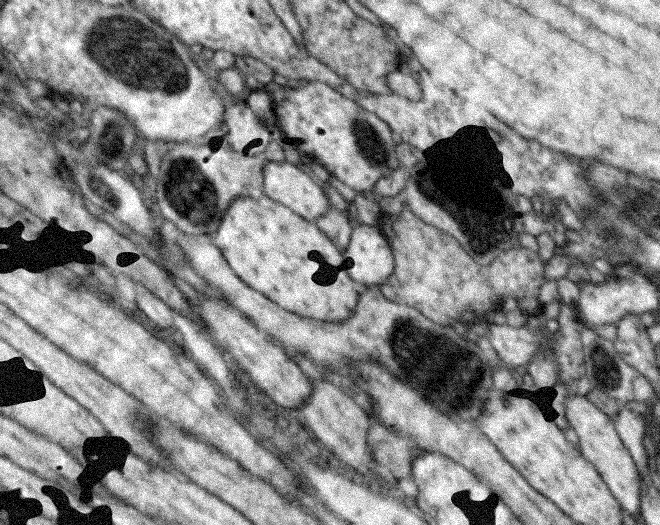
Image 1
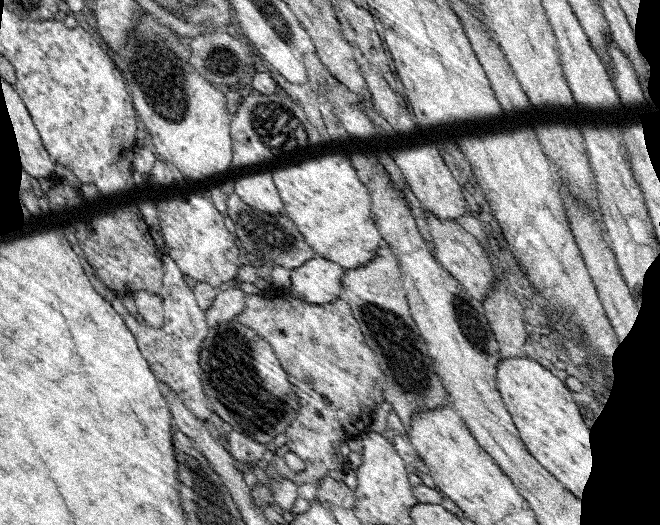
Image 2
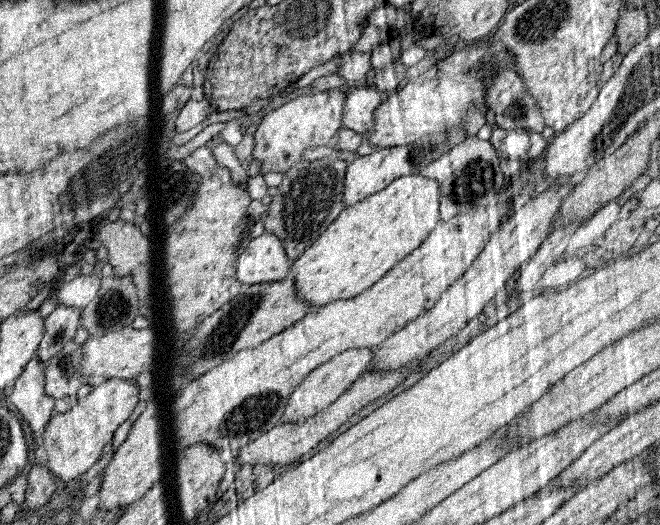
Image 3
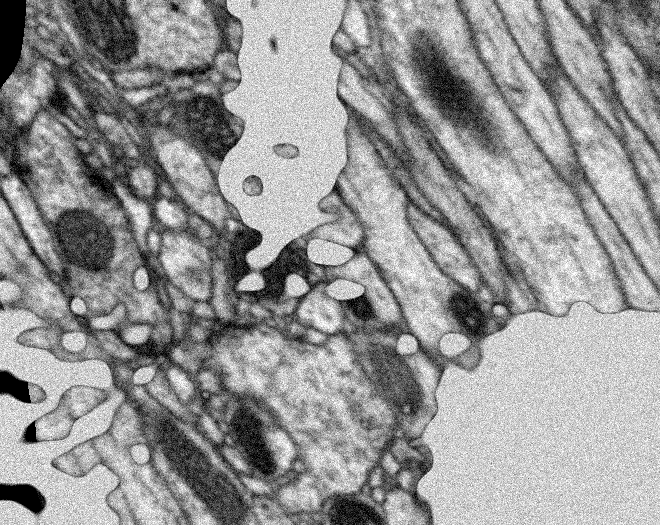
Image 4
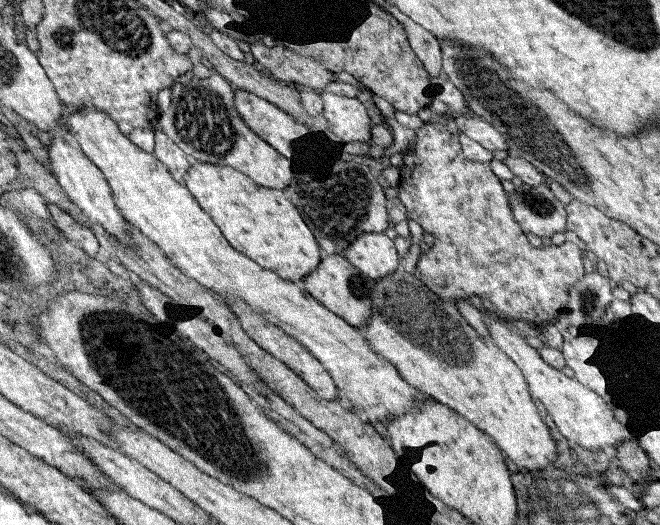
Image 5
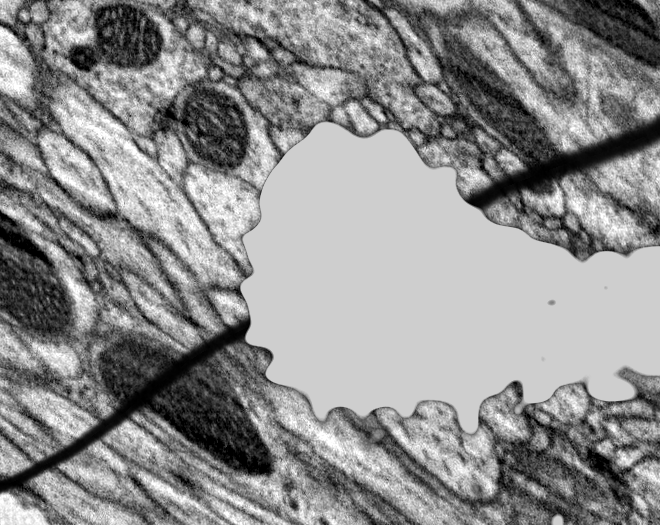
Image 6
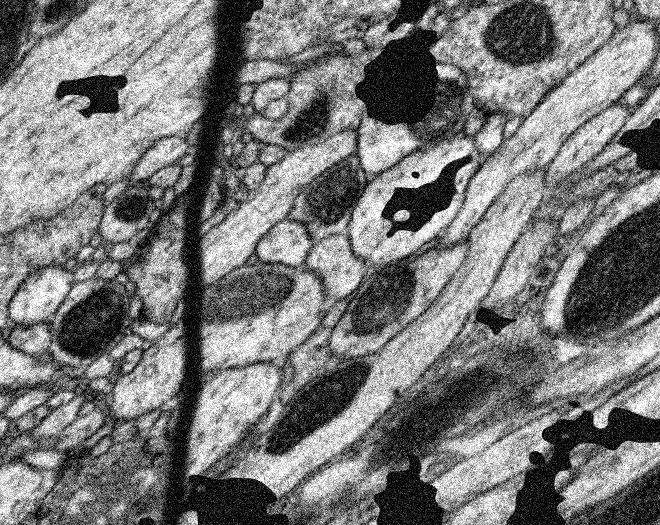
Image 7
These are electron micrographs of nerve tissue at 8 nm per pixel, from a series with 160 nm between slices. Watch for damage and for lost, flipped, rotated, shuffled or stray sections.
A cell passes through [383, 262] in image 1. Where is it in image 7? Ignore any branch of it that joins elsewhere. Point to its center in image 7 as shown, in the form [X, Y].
[288, 244]

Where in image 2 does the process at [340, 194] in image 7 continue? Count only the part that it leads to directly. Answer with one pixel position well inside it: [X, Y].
[275, 238]

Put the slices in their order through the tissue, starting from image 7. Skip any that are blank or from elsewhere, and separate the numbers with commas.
7, 6, 5, 4, 3, 2, 1

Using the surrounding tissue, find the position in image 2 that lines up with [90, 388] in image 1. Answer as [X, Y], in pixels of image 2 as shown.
[494, 76]

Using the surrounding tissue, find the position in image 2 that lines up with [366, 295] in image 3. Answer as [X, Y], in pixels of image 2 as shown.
[364, 191]

